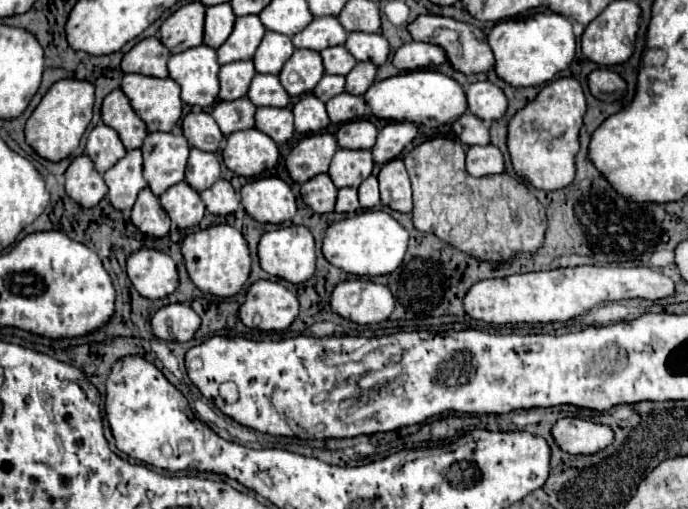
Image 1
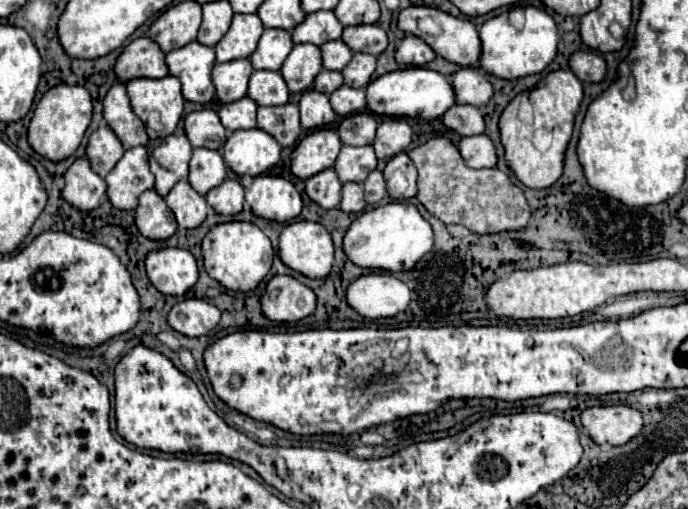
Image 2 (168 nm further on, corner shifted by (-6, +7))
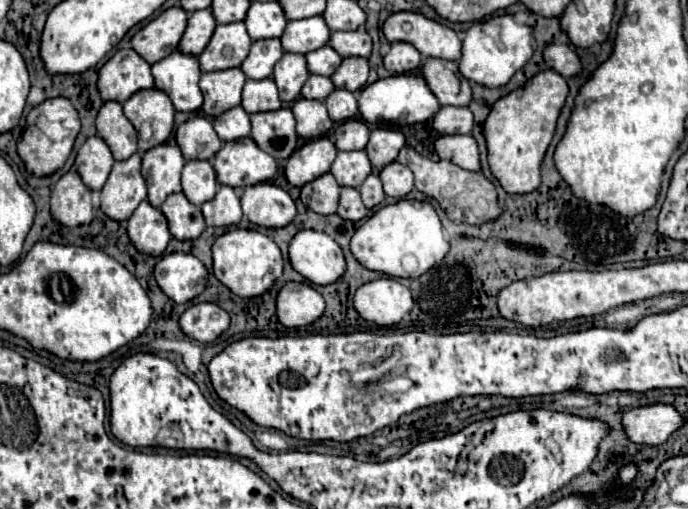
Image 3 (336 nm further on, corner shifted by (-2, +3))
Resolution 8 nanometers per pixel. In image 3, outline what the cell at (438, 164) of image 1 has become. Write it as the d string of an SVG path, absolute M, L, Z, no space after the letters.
M403 148L397 156L397 162L411 168L411 172L415 174L415 188L435 198L451 220L467 222L467 224L483 224L499 216L501 208L497 204L497 192L481 172L463 170L447 160L431 162L429 158L423 158L421 154L417 154L413 148Z

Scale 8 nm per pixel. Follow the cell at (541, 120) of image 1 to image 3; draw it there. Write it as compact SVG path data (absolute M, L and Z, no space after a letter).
M543 70L523 86L521 94L519 90L513 90L493 104L483 122L483 136L487 142L487 162L491 174L499 180L505 192L525 194L539 186L539 164L555 134L555 124L567 92L569 88L563 76L559 76L555 70Z

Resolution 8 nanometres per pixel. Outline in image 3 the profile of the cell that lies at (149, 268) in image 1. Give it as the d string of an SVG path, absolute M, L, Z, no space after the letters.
M185 252L163 256L155 266L155 280L161 290L177 304L199 296L207 286L207 268L199 258Z

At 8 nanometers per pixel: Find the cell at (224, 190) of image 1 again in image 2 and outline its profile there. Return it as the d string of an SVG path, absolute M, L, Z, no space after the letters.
M229 178L223 180L219 186L211 188L205 198L217 214L227 214L227 216L239 214L245 202L243 186L237 180L229 180Z

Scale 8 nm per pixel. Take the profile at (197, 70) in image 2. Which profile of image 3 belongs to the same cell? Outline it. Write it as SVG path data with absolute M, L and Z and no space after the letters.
M171 52L167 58L151 66L155 88L165 92L177 112L193 112L203 104L203 94L199 90L201 68L195 56Z

